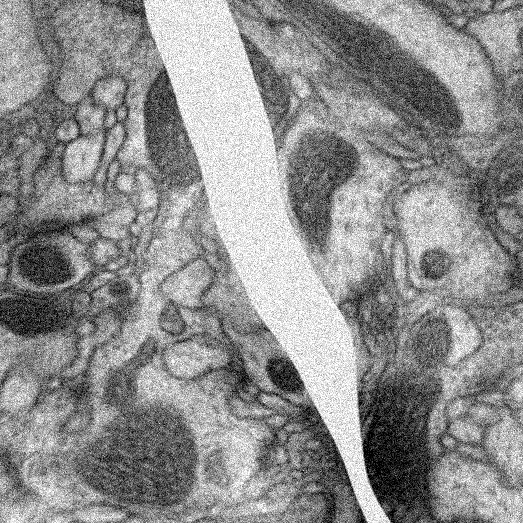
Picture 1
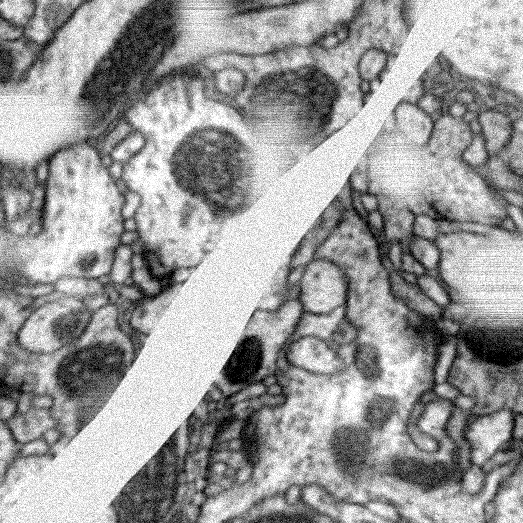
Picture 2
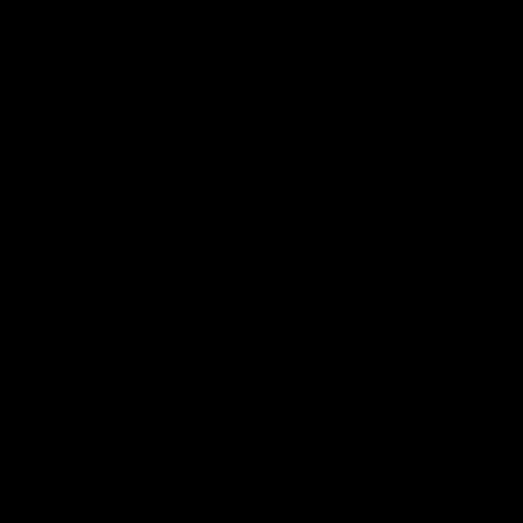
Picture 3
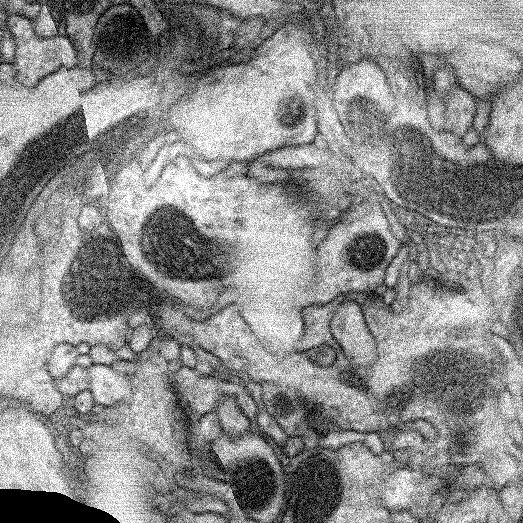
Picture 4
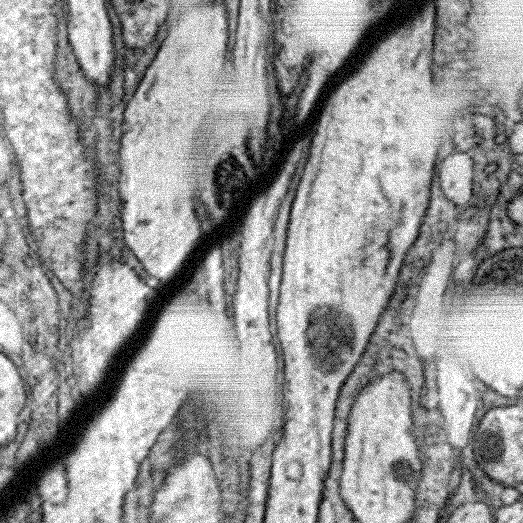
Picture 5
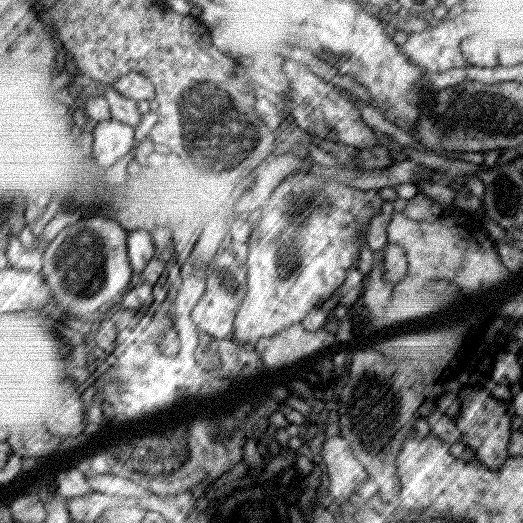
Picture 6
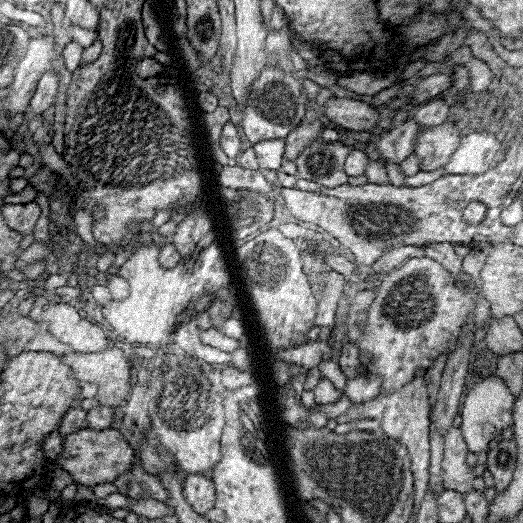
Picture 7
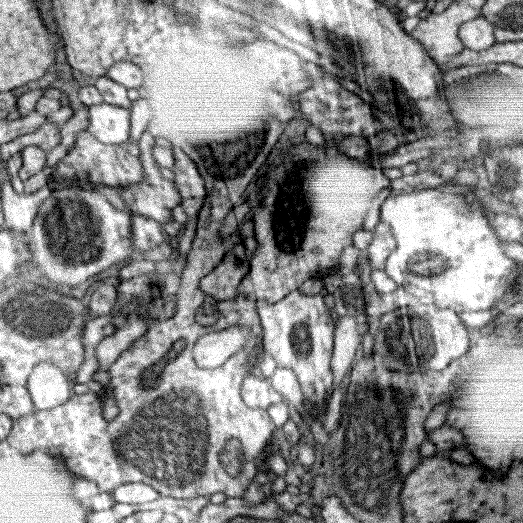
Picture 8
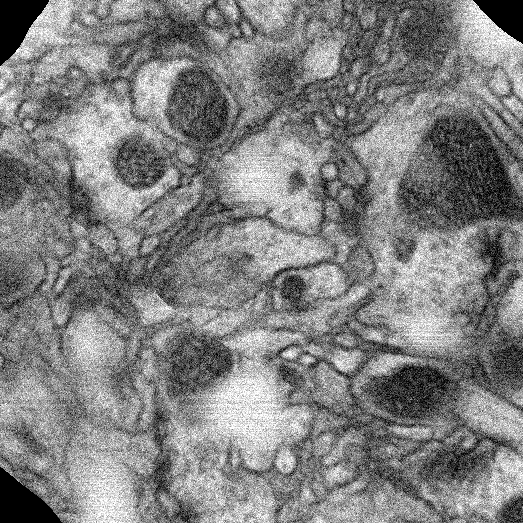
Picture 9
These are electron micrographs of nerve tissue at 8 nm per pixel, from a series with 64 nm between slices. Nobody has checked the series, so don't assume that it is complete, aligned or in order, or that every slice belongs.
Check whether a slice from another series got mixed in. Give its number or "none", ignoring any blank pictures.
5

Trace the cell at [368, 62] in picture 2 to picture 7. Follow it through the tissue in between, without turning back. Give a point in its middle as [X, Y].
[437, 144]

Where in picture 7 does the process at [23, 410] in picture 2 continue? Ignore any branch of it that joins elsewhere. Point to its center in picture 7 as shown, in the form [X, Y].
[74, 419]

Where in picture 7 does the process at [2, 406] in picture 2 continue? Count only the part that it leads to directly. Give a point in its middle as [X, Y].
[98, 417]

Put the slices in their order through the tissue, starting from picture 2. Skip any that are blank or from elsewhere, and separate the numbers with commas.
2, 4, 1, 8, 6, 9, 7

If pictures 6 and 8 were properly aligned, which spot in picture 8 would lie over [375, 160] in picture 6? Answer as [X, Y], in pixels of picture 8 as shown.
[377, 143]

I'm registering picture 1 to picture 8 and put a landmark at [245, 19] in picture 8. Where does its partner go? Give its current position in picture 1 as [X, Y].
[277, 0]

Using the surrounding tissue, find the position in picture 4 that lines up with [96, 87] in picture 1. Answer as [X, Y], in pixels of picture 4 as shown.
[55, 375]

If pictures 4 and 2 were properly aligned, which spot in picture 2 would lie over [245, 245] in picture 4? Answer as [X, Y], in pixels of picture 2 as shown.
[205, 229]

